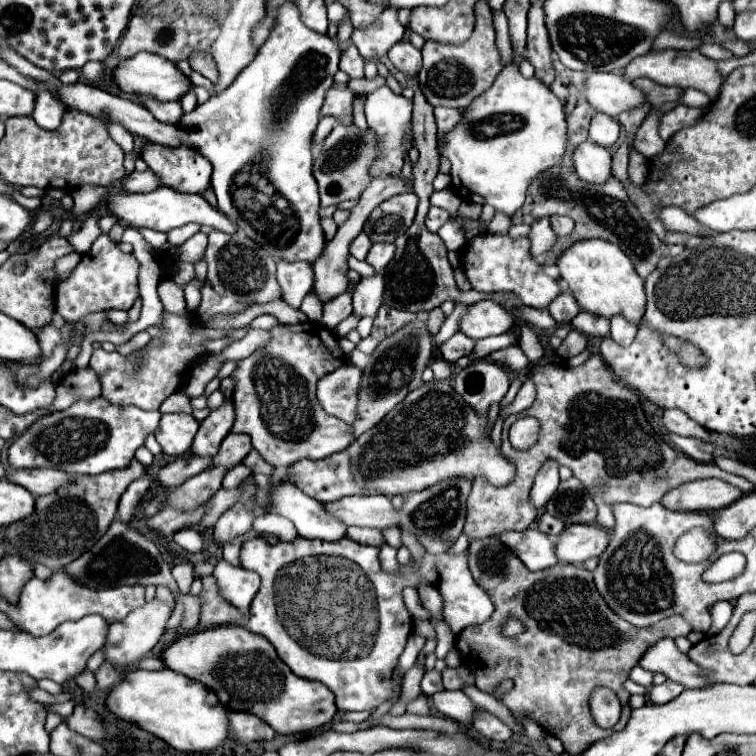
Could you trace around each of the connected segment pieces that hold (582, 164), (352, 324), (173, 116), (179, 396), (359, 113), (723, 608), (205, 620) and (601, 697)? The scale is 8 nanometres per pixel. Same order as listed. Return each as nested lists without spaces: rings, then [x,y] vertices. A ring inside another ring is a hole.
[[[582,142],[574,150],[574,168],[580,180],[588,184],[604,184],[612,176],[612,156],[602,146]]]
[[[350,315],[348,318],[344,319],[336,327],[336,332],[339,335],[339,337],[345,337],[351,330],[353,330],[356,327],[359,320],[360,318],[354,315]]]
[[[142,98],[142,104],[164,124],[176,124],[182,118],[182,106],[178,100],[156,100],[156,98]]]
[[[176,392],[172,396],[168,396],[162,406],[160,412],[184,412],[184,414],[192,414],[192,404],[190,404],[190,396],[186,396],[184,392]]]
[[[356,98],[353,103],[353,123],[356,124],[363,132],[368,130],[369,126],[366,121],[366,116],[364,114],[364,98]]]
[[[716,602],[710,608],[710,612],[712,612],[712,626],[710,626],[710,630],[706,634],[718,634],[730,622],[732,610],[734,610],[734,606],[730,602]]]
[[[204,576],[204,588],[202,588],[202,620],[200,626],[218,626],[218,624],[240,624],[242,612],[226,602],[222,594],[218,594],[216,578],[214,576]]]
[[[600,688],[592,692],[590,708],[592,708],[592,716],[598,726],[612,728],[620,718],[620,702],[616,694],[612,694],[612,690],[608,688]]]

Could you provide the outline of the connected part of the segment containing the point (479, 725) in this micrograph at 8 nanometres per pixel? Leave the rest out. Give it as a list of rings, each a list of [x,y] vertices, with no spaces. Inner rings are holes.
[[[480,710],[474,714],[472,730],[484,736],[486,740],[498,740],[498,742],[506,742],[512,736],[512,730],[500,718],[496,718],[486,710]]]

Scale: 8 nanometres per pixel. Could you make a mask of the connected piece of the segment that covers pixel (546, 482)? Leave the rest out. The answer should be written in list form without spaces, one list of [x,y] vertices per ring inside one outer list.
[[[546,462],[540,470],[540,474],[534,480],[534,486],[530,490],[530,504],[536,510],[542,510],[546,502],[552,498],[552,494],[558,488],[558,464],[556,462]]]

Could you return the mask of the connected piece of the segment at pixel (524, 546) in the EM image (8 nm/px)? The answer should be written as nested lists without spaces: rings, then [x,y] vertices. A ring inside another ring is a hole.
[[[536,528],[500,534],[500,540],[506,542],[530,570],[544,570],[558,564],[558,558],[554,554],[556,544],[550,542],[548,536],[544,536],[544,532]]]

